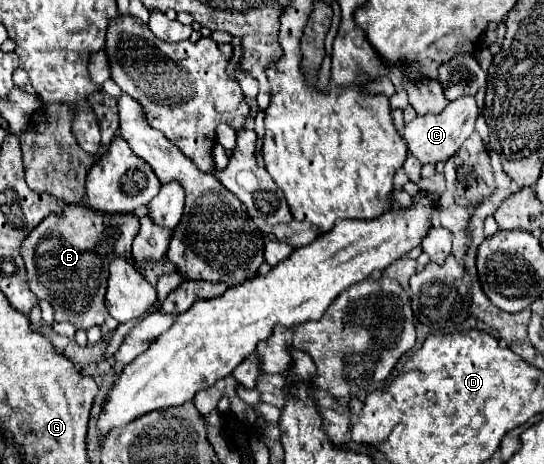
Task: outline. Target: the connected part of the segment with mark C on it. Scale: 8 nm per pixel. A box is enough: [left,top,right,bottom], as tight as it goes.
[402,95,480,165]

